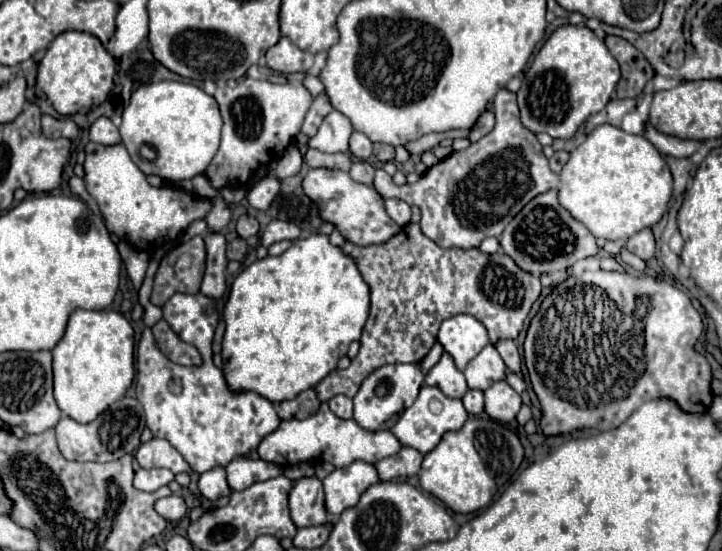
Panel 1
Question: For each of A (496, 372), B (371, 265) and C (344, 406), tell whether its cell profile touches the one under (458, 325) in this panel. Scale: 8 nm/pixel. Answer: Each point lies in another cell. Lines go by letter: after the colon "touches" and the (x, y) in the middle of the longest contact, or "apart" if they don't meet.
A: touches (474, 357)
B: touches (466, 314)
C: apart

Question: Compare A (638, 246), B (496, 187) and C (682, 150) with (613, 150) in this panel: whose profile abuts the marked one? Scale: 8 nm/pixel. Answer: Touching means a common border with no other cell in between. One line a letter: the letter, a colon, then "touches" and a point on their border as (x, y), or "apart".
A: touches (636, 232)
B: touches (559, 181)
C: touches (653, 145)

